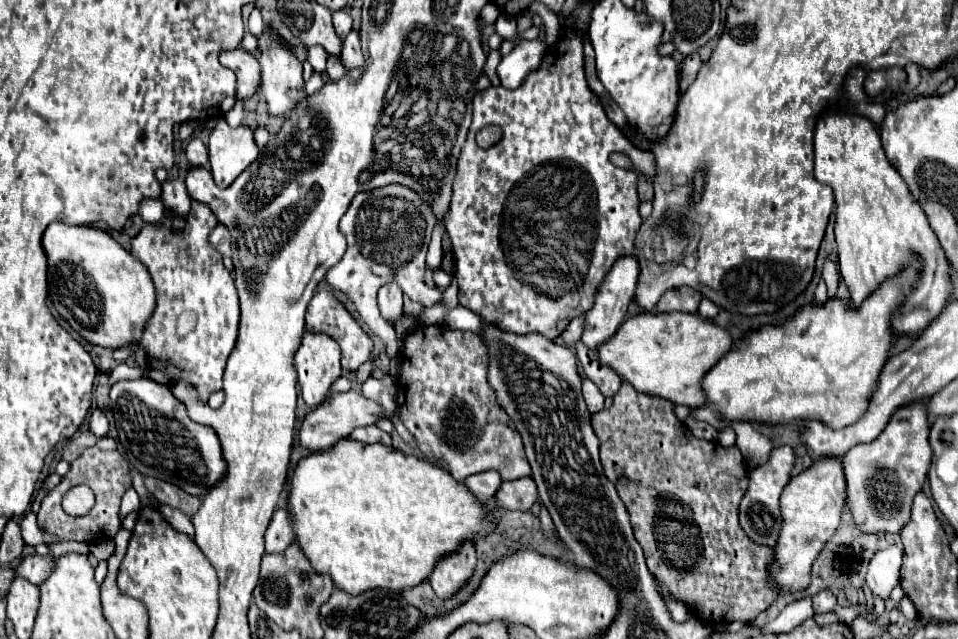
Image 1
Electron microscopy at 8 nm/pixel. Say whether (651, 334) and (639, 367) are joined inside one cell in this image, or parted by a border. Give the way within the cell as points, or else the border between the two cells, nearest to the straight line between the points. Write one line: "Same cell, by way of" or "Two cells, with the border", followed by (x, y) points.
Same cell, by way of (641, 358)

